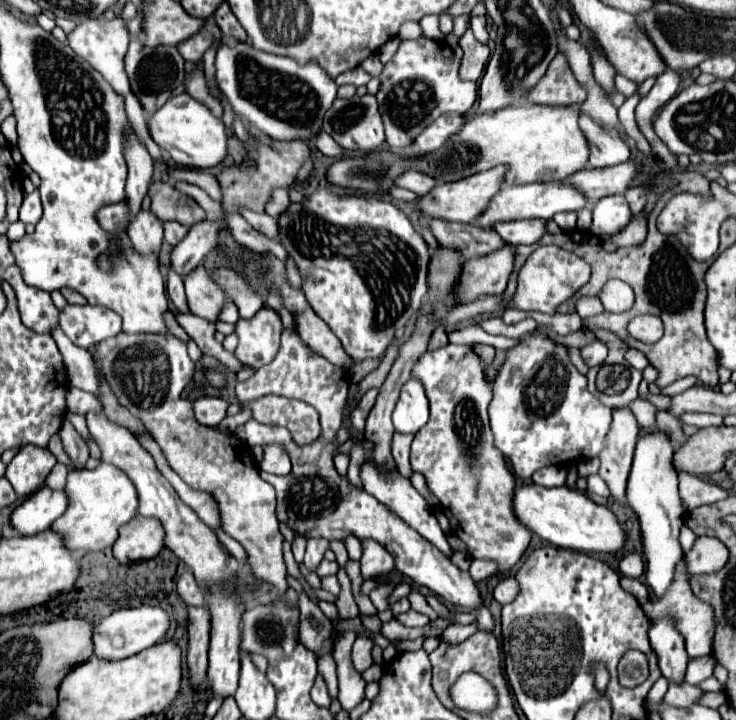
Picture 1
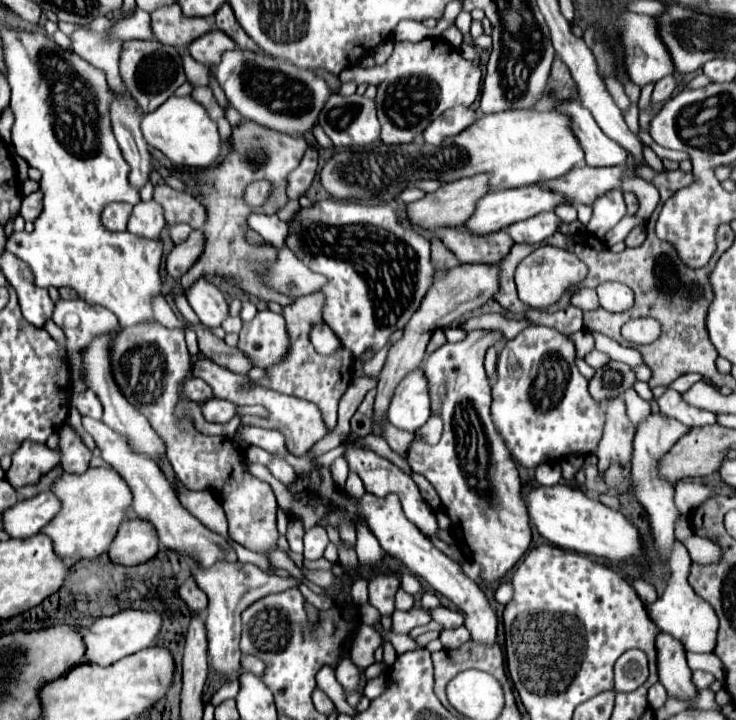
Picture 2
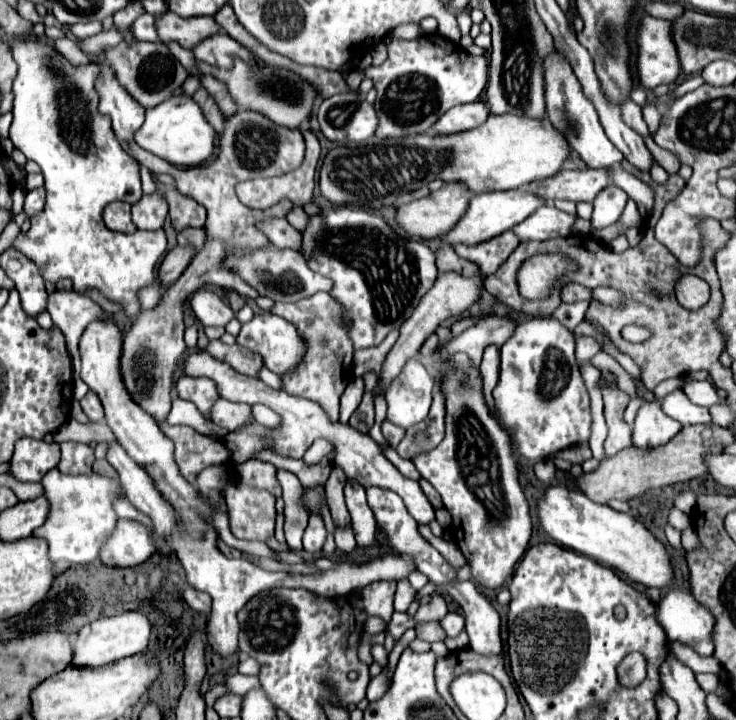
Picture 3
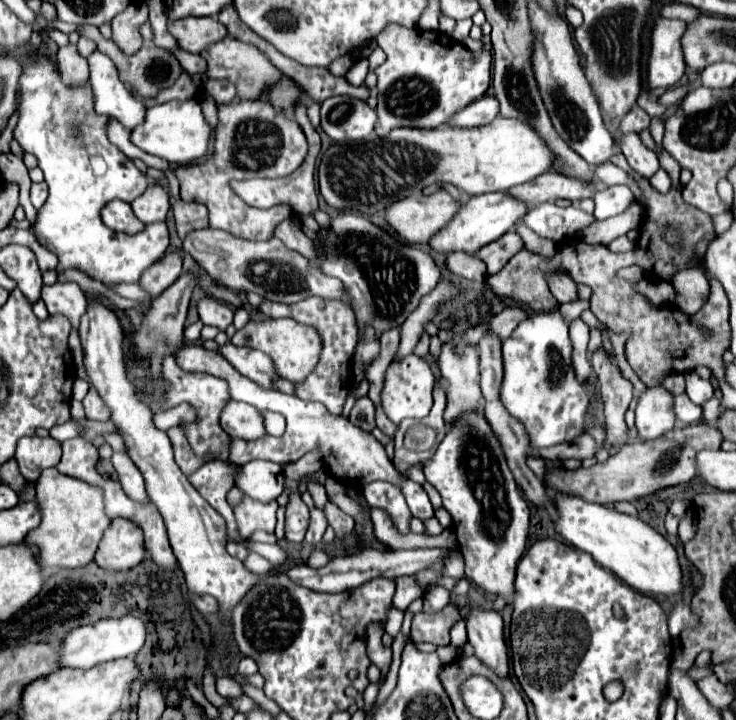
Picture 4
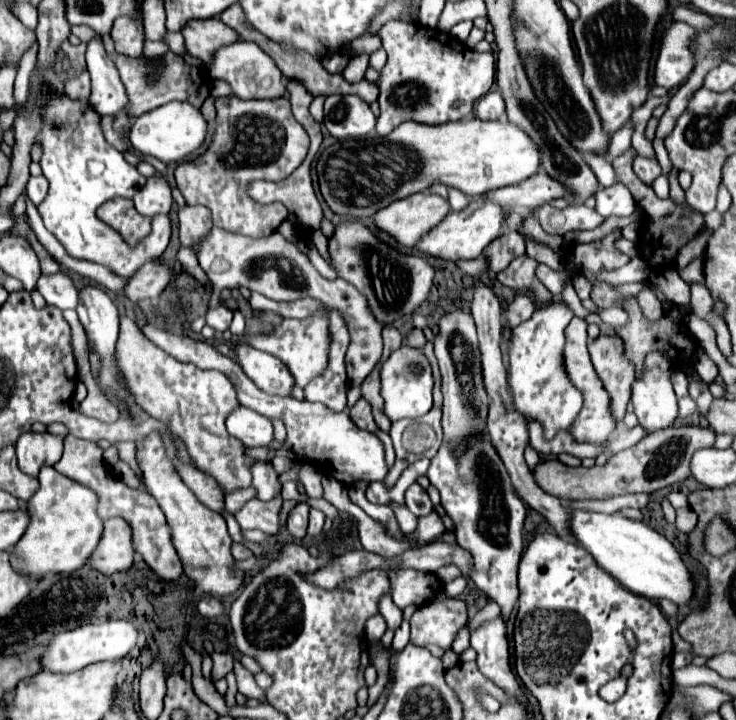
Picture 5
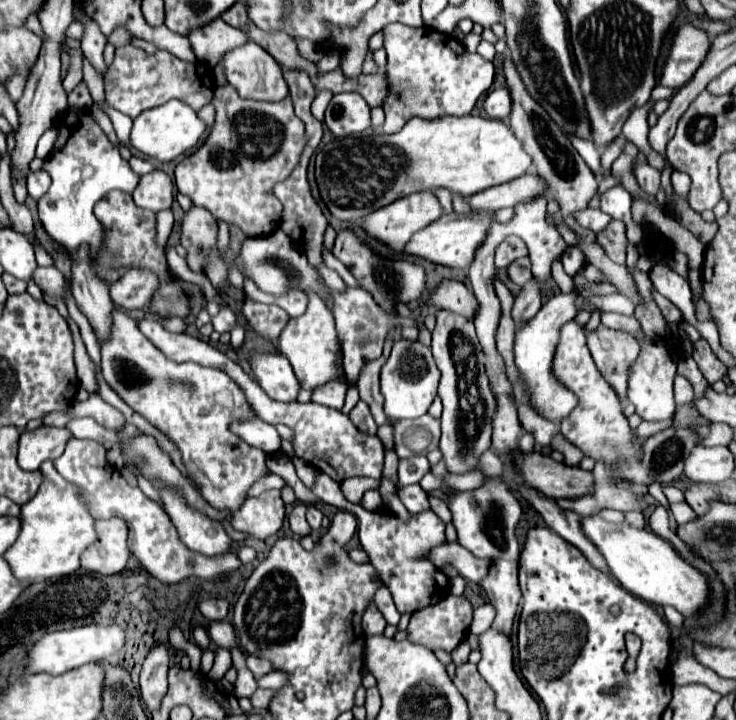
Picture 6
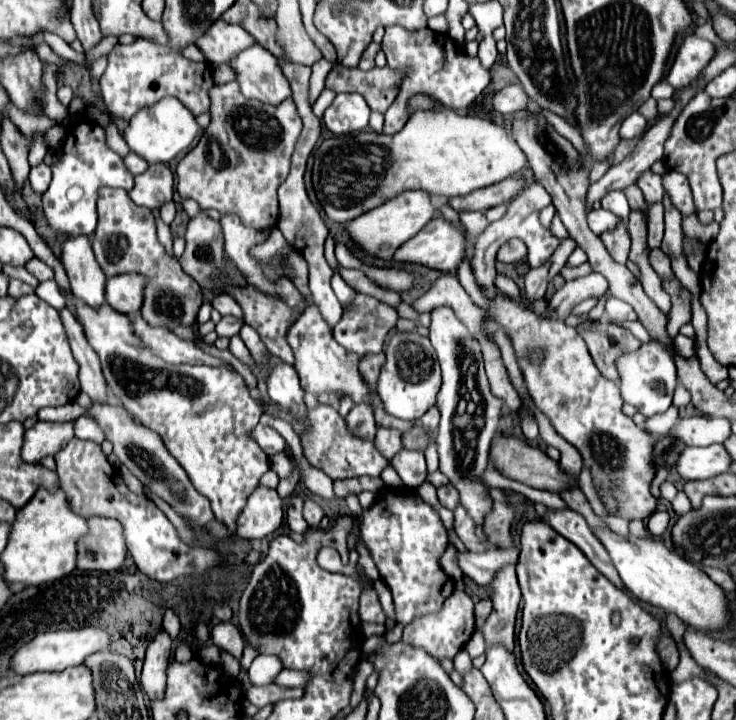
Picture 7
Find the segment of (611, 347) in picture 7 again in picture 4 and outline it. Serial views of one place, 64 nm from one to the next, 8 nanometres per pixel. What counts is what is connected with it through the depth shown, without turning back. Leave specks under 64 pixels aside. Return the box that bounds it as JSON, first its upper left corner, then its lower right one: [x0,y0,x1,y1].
[592,346,634,446]

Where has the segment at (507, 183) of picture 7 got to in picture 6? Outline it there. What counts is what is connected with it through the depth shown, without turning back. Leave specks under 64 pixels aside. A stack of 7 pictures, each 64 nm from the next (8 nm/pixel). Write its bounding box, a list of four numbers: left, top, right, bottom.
[466,174,546,212]

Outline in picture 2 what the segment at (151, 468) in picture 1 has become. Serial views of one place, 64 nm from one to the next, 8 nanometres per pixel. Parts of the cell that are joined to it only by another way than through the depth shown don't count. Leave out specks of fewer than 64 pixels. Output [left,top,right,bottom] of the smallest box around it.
[82,416,237,566]

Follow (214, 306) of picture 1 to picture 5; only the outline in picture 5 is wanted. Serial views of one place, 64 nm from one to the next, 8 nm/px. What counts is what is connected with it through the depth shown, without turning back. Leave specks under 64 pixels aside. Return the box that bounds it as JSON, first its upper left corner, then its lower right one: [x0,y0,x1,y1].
[206,306,232,332]

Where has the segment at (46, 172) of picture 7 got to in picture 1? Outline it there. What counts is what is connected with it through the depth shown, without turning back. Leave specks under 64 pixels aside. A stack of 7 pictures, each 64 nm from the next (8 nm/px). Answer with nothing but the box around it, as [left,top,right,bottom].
[20,190,42,224]

